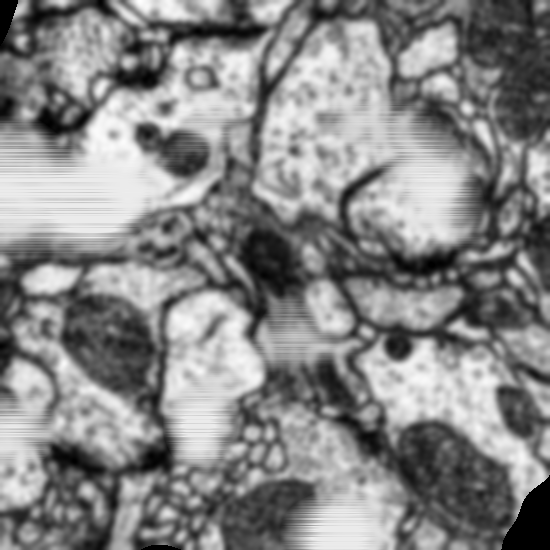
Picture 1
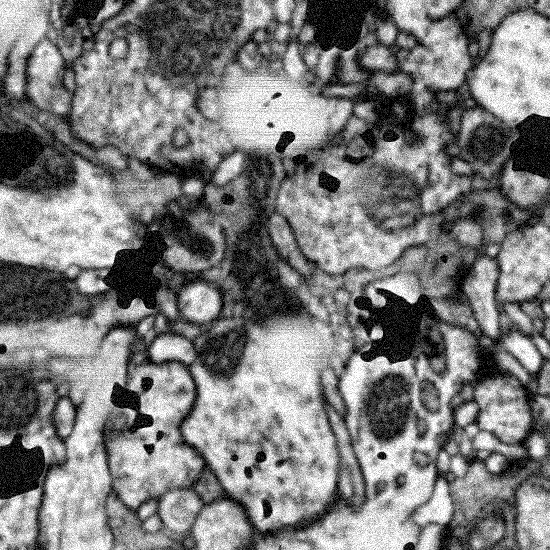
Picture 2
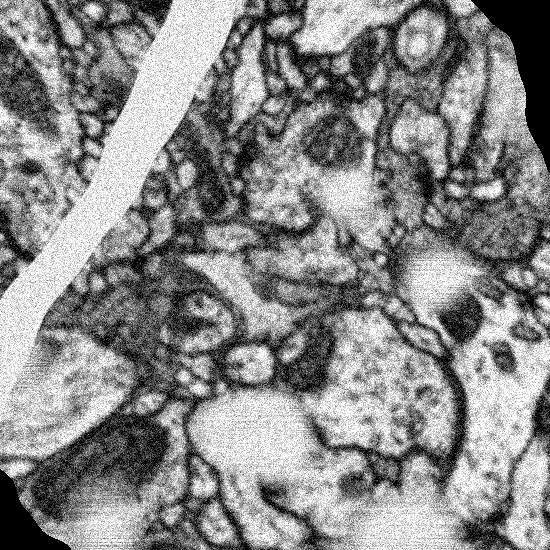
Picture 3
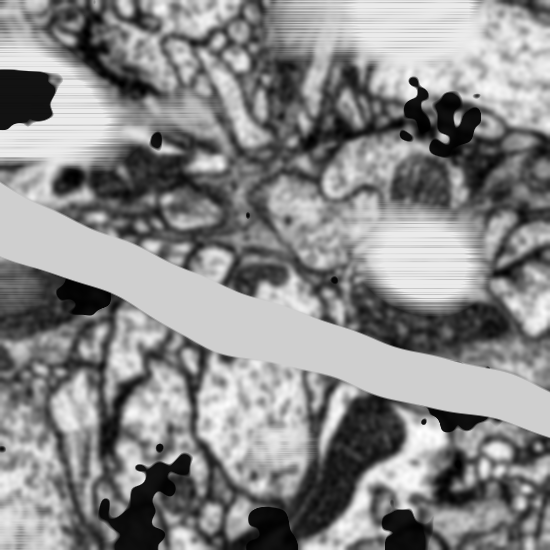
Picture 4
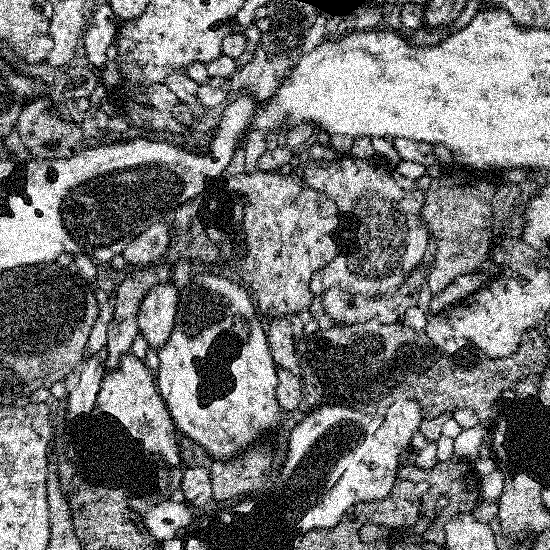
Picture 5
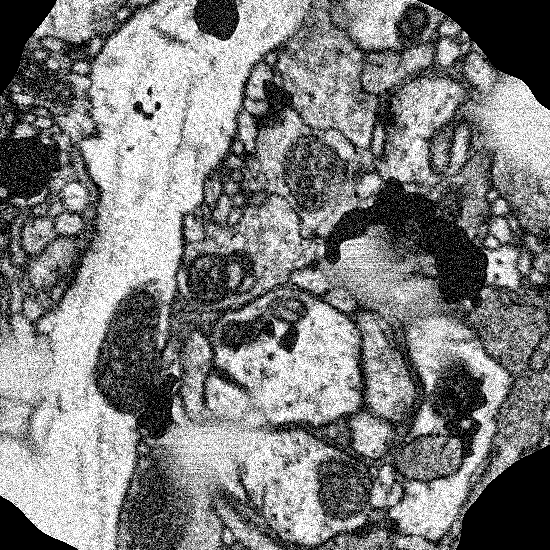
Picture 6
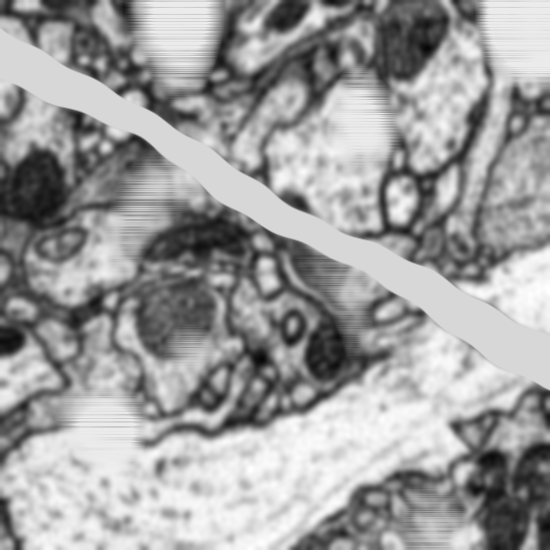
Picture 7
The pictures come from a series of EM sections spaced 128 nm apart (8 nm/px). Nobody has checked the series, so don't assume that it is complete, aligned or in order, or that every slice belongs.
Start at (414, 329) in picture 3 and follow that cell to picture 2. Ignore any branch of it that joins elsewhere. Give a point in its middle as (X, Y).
(351, 487)

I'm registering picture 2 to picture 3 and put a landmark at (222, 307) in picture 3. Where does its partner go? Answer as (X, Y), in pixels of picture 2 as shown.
(211, 247)

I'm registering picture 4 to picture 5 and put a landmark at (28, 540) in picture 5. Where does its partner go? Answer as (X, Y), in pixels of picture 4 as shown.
(51, 540)

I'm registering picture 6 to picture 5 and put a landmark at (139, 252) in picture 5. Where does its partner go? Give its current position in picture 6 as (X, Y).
(173, 368)

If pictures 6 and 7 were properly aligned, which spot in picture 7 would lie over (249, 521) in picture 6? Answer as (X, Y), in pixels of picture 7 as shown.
(485, 115)

